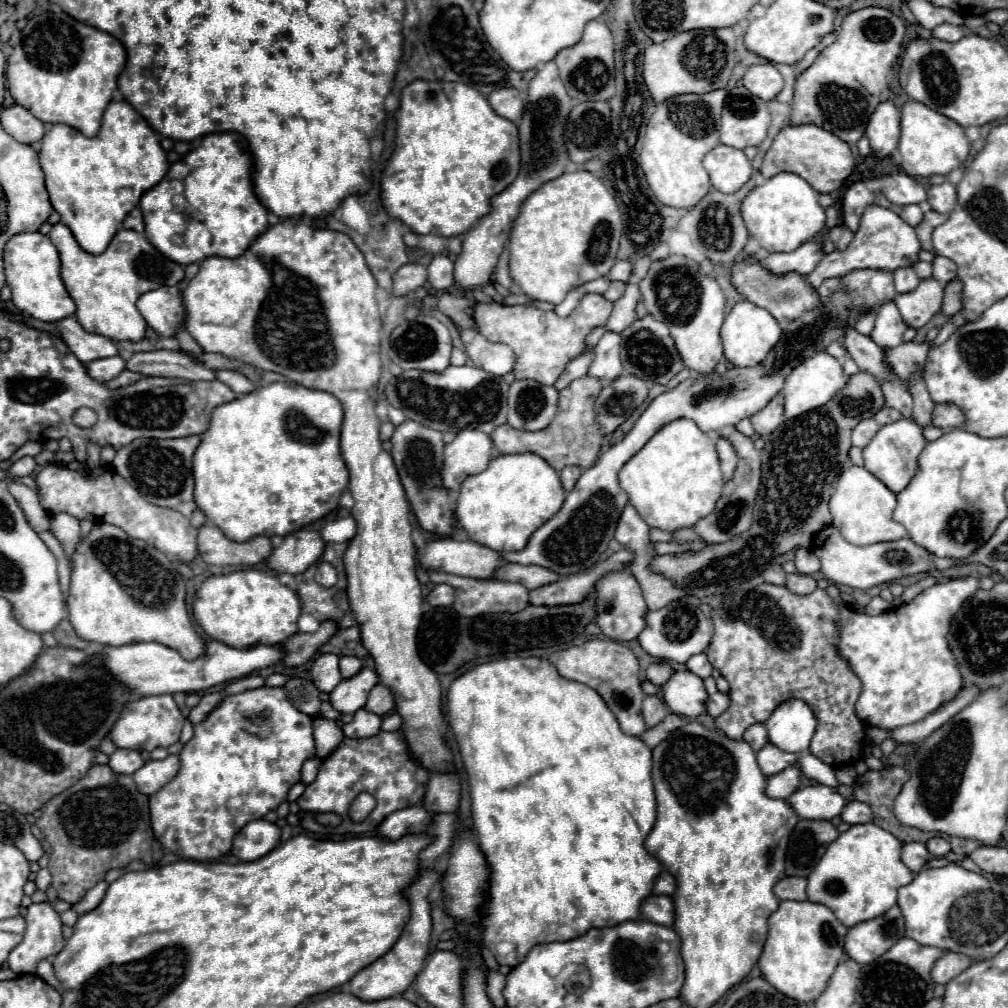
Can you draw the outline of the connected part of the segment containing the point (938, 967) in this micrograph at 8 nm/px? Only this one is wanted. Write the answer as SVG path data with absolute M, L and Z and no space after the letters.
M946 952L932 968L932 980L936 984L948 984L960 972L964 972L972 964L972 958L958 952Z

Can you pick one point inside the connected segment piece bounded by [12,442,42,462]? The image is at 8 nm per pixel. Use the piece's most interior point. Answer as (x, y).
(30, 448)

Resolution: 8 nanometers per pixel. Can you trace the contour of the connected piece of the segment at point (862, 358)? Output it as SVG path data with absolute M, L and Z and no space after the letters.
M850 326L846 330L846 334L842 336L842 344L844 344L848 356L858 364L860 370L870 372L878 380L896 378L894 374L888 374L888 370L884 370L884 352L880 346L876 346L872 342L870 336L864 336L854 326Z

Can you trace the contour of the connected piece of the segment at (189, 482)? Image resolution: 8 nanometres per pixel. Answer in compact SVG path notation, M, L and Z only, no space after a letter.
M200 436L176 438L176 440L152 440L142 438L120 450L116 450L116 458L112 462L114 470L134 486L148 502L166 506L182 512L186 518L196 510L194 502L194 478L192 478L192 456L196 446L200 444Z

